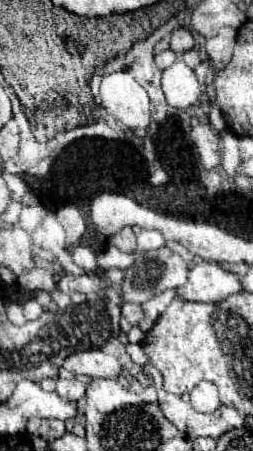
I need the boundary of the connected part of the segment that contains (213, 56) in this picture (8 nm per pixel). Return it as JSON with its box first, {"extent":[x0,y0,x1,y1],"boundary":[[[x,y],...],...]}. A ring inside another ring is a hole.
{"extent":[205,27,237,71],"boundary":[[[223,27],[215,37],[207,39],[205,49],[207,49],[209,61],[215,71],[221,69],[231,59],[235,39],[237,39],[237,29],[233,29],[233,27]]]}

